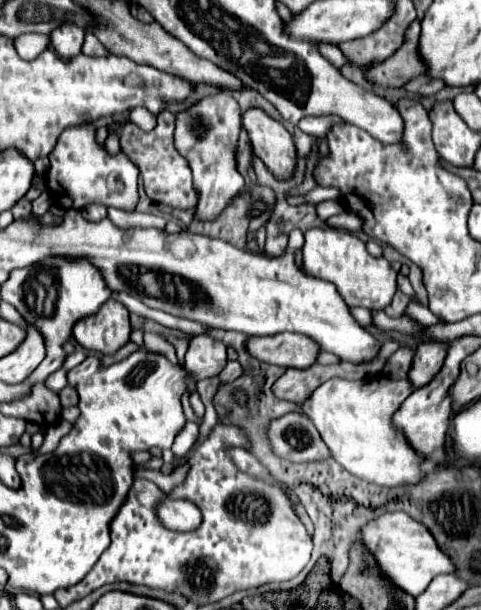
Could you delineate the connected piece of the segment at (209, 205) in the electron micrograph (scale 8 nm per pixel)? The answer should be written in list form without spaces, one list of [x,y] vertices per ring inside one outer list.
[[[218,92],[216,96],[208,96],[188,110],[176,112],[174,118],[176,118],[174,130],[176,150],[188,160],[194,172],[194,186],[200,194],[196,220],[214,220],[224,210],[228,200],[236,196],[246,184],[236,164],[236,148],[240,134],[238,102],[228,92]]]

